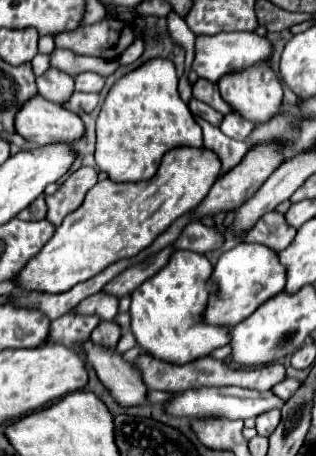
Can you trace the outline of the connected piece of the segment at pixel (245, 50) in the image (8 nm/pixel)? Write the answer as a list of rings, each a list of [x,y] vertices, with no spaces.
[[[227,32],[227,34],[205,36],[205,38],[197,38],[197,42],[195,42],[193,70],[201,78],[217,82],[227,74],[243,72],[243,70],[259,64],[259,62],[265,62],[265,60],[269,62],[271,54],[273,54],[273,44],[267,38],[257,36],[255,32]]]

